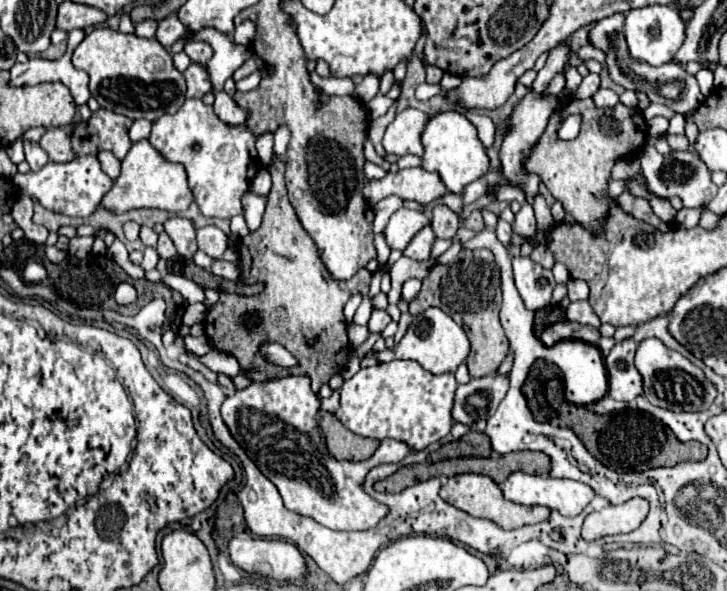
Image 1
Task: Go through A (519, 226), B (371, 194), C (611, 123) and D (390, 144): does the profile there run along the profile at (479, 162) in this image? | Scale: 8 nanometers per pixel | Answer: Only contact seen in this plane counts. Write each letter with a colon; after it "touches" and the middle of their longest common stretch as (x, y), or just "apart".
A: apart
B: touches (437, 174)
C: apart
D: touches (420, 136)

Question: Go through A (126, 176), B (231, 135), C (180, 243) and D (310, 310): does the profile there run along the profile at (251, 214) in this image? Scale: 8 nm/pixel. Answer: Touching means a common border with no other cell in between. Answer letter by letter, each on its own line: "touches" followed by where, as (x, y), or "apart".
A: apart
B: touches (241, 199)
C: apart
D: touches (263, 216)

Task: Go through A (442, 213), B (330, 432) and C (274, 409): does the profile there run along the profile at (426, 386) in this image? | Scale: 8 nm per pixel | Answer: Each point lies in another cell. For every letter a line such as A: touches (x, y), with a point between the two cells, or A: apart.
A: apart
B: touches (353, 431)
C: touches (397, 440)

